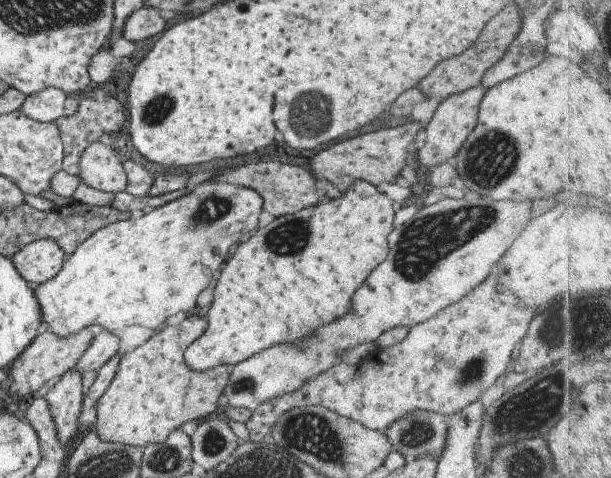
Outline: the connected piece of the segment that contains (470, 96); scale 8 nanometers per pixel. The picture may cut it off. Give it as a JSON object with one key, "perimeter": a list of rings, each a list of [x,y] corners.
{"perimeter":[[[479,84],[479,86],[467,89],[462,93],[455,93],[438,104],[424,128],[425,141],[423,146],[416,153],[419,164],[428,169],[437,168],[437,166],[454,158],[463,141],[477,124],[478,104],[481,102],[484,92],[484,88]]]}

